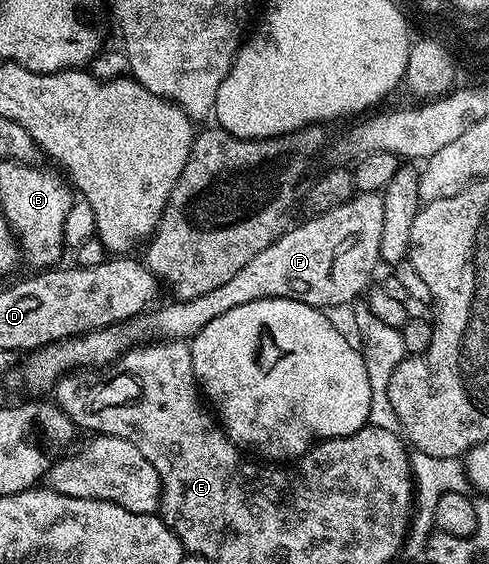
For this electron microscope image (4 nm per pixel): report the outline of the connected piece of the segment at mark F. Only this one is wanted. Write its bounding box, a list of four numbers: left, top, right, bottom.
[24,193,384,392]

